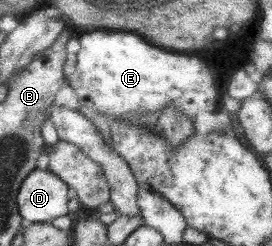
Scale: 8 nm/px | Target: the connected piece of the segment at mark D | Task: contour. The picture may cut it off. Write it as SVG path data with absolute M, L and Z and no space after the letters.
M37 168L31 170L17 190L16 206L19 217L33 223L49 223L54 218L67 215L70 204L66 196L67 188L68 186L52 172Z

